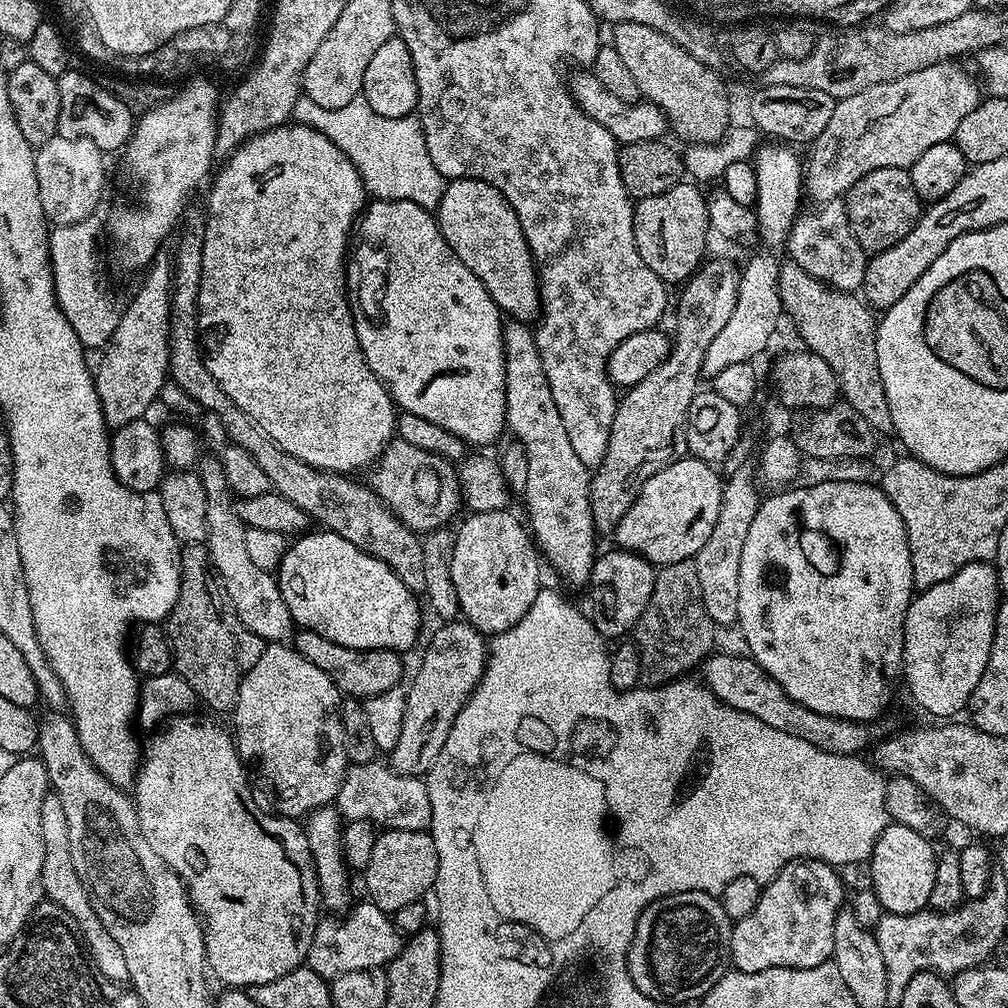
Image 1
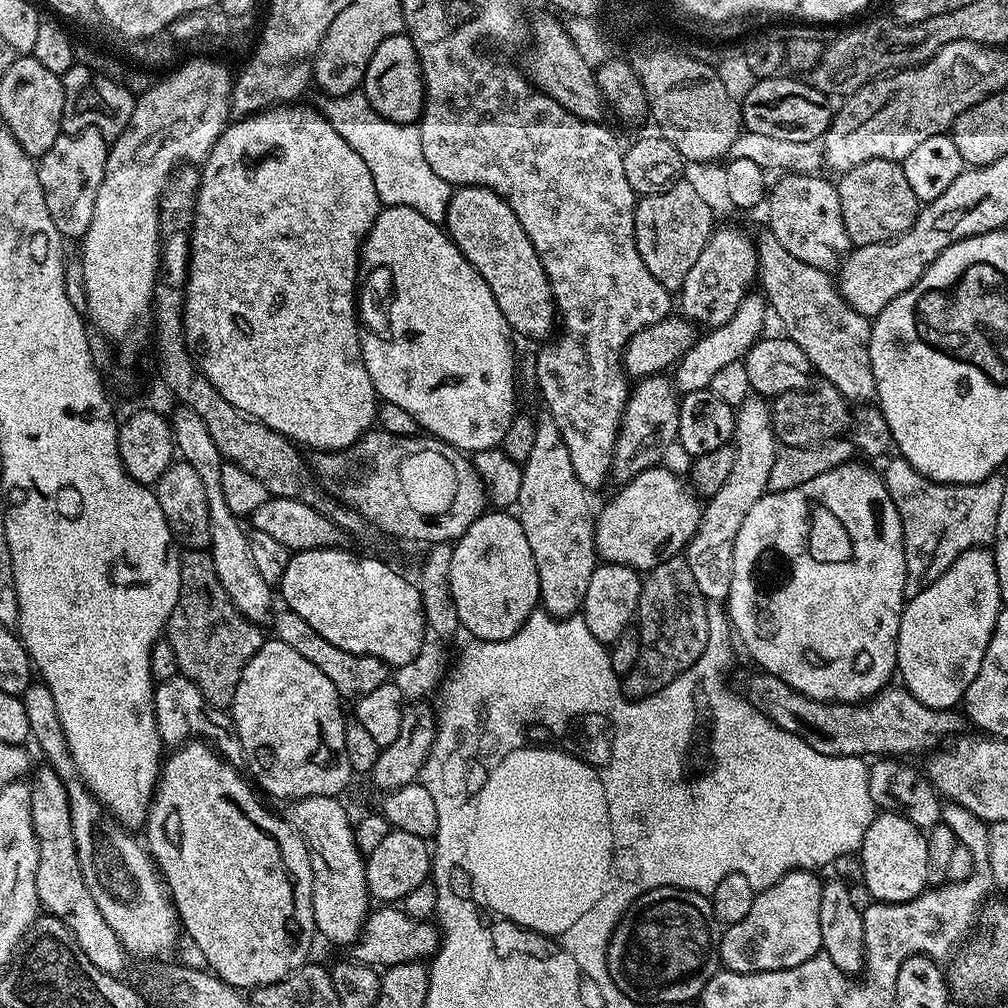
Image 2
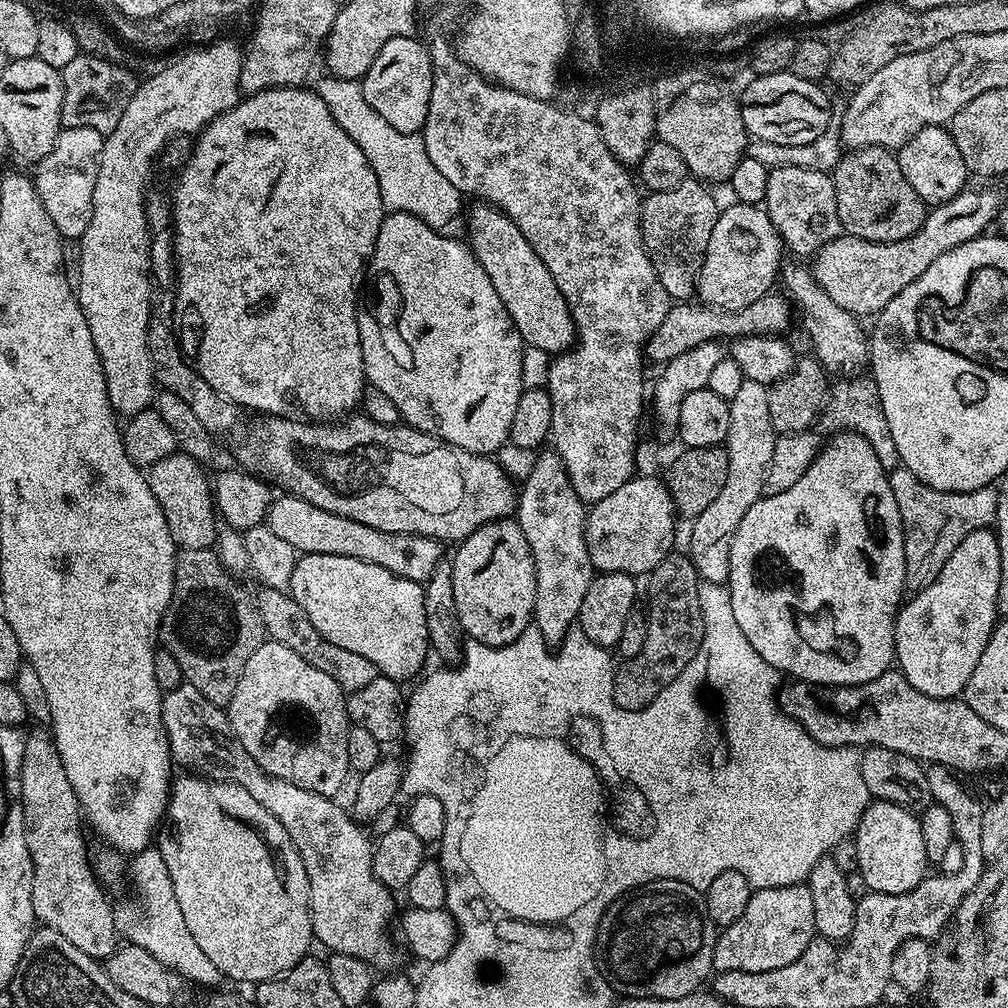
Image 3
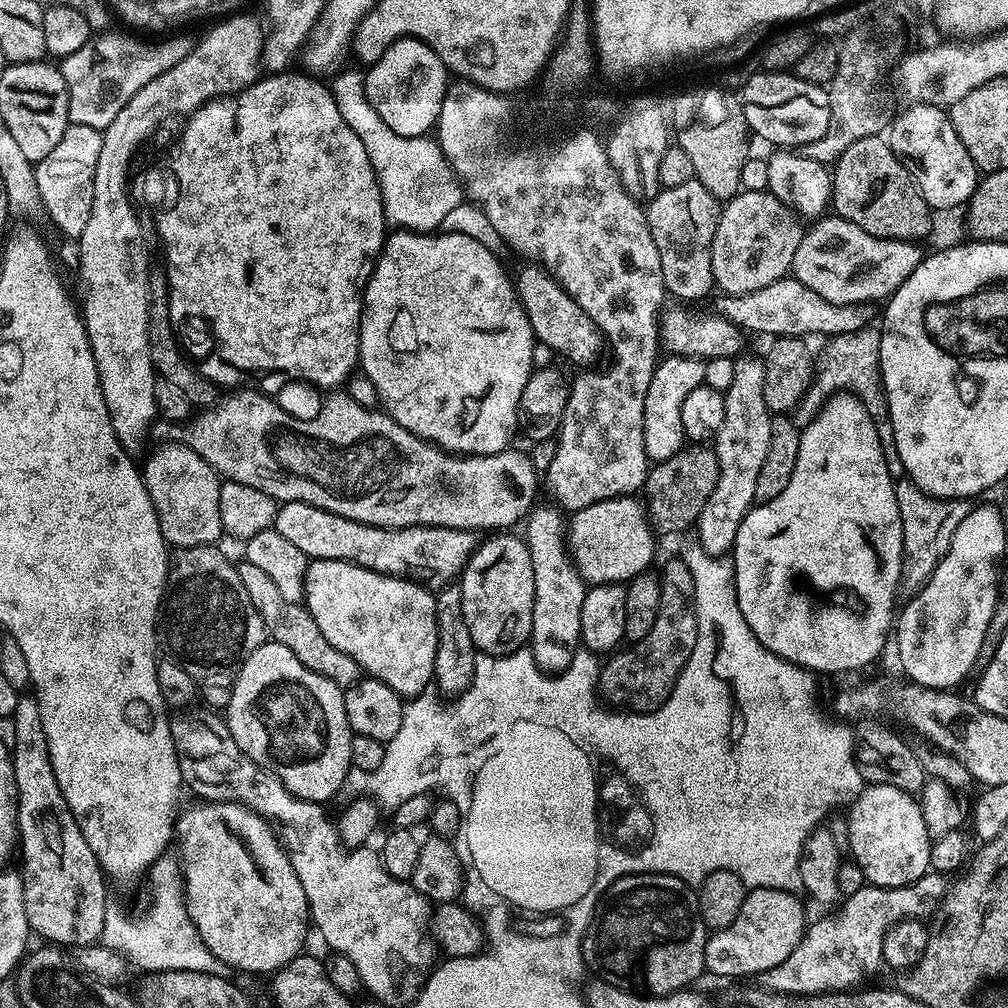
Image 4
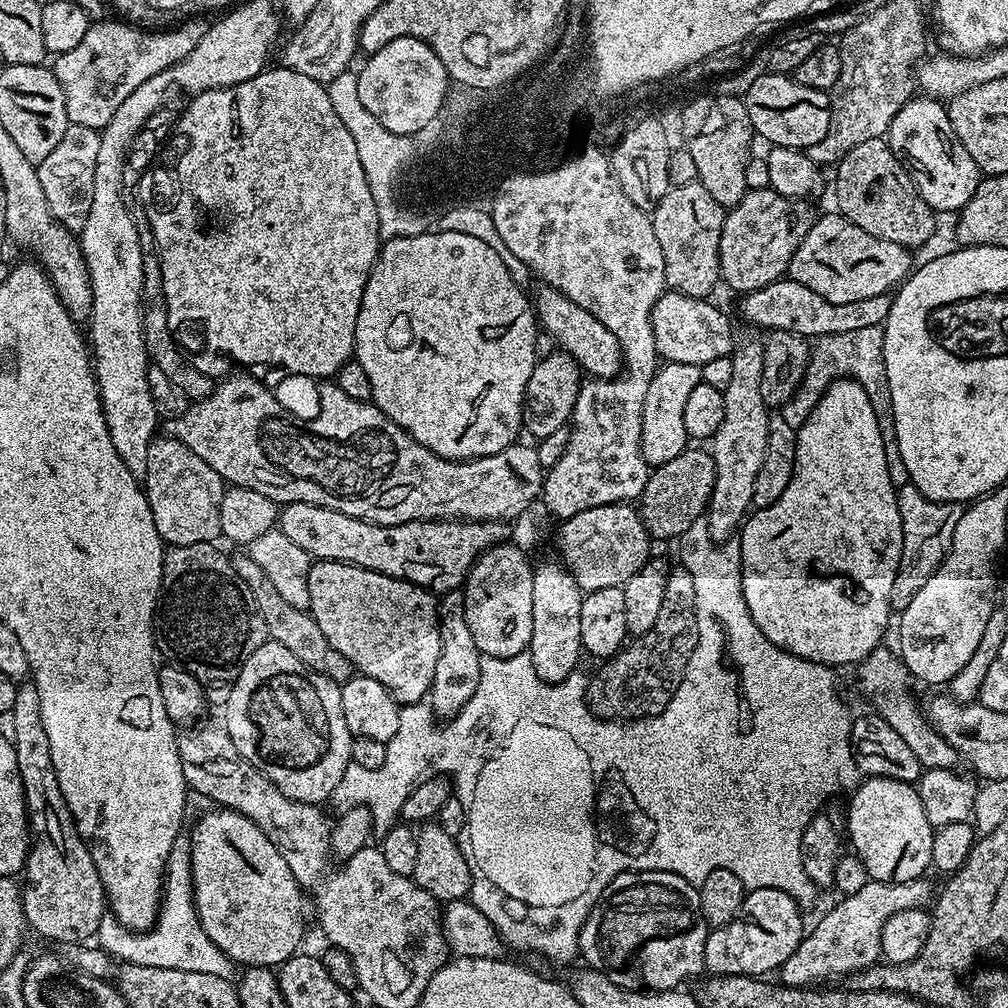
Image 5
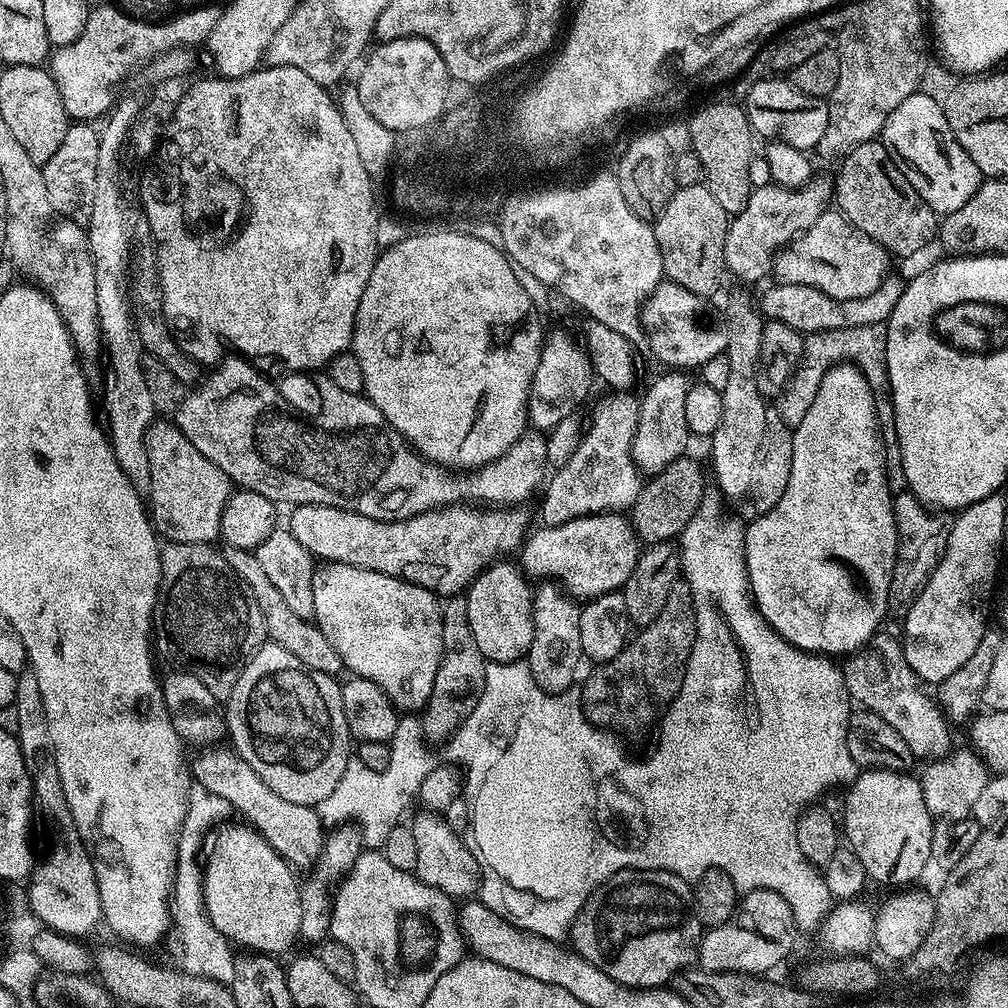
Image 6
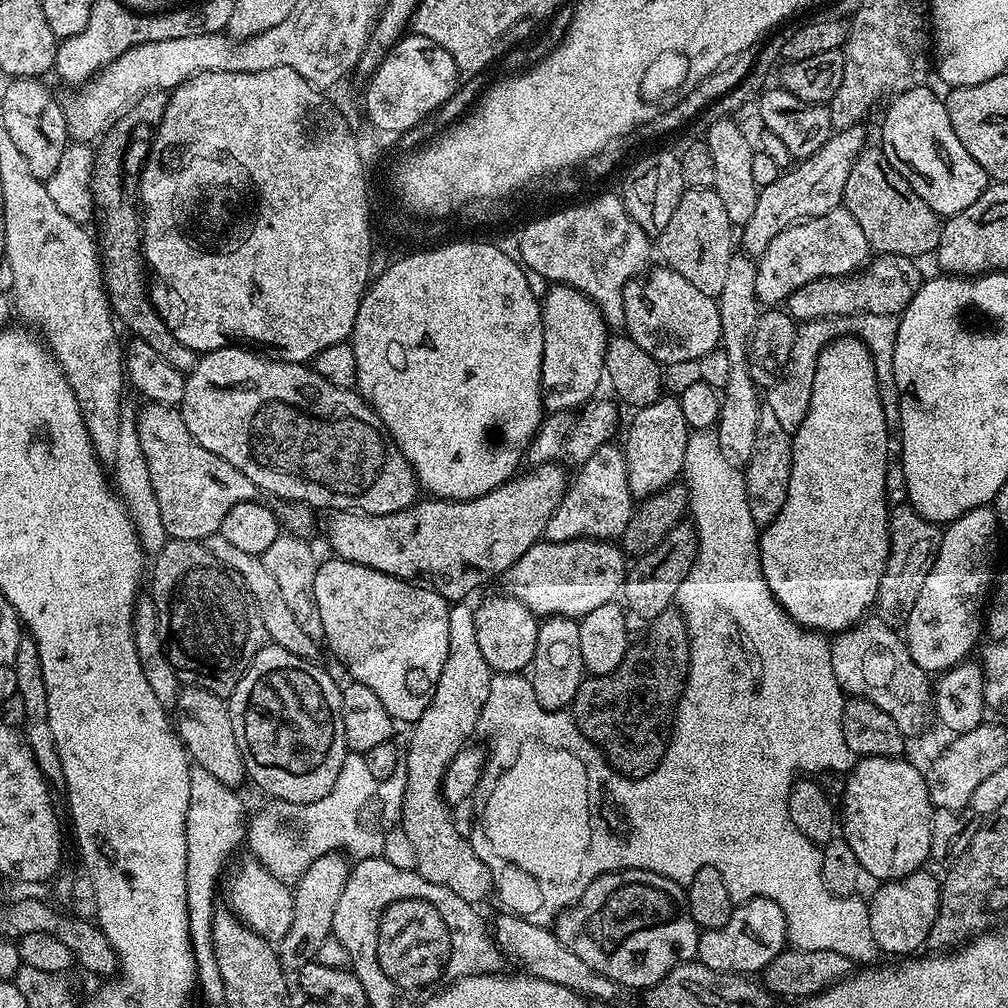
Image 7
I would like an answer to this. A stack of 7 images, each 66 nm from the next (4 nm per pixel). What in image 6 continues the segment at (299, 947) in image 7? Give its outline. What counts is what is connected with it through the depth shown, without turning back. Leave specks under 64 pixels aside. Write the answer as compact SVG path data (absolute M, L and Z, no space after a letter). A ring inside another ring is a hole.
M353 823L336 826L325 835L324 845L311 865L312 873L308 881L300 884L300 897L302 898L302 926L300 927L300 940L309 940L312 946L322 940L329 939L332 931L332 901L334 889L340 881L352 871L354 862L365 851L366 845L360 834L360 829Z

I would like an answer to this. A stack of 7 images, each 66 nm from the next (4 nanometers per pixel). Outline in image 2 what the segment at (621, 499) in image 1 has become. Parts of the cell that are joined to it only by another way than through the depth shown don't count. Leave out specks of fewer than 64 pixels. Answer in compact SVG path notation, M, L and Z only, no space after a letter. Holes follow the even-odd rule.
M717 227L702 254L698 254L698 262L694 262L690 274L686 274L686 282L678 289L679 311L705 329L722 326L731 320L734 310L738 310L745 296L753 291L752 283L755 285L758 280L758 266L756 242L751 235L748 237L740 228ZM657 374L643 377L637 384L640 385L631 389L628 405L620 419L620 429L616 435L616 446L612 455L613 481L627 482L642 474L642 470L657 467L659 460L656 459L659 458L660 447L664 444L660 432L670 442L675 441L678 434L681 397L675 383L667 375Z

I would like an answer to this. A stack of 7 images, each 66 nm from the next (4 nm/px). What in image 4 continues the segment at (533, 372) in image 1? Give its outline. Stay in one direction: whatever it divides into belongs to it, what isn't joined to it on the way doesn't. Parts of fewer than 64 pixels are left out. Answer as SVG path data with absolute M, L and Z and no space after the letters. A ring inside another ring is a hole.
M549 504L541 508L533 507L529 511L522 536L530 550L530 562L534 562L534 618L530 637L532 657L540 671L555 674L567 668L574 649L581 643L582 602L586 581L580 577L570 551L565 513L559 507Z

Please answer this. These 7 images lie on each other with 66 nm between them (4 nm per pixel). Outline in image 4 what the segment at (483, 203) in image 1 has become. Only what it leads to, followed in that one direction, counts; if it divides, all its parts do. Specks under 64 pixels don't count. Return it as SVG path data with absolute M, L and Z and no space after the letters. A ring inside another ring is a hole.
M528 266L514 276L514 295L519 301L524 314L532 327L532 335L537 341L540 340L552 352L557 352L560 356L565 356L568 360L584 366L587 360L592 360L596 356L602 342L599 333L596 331L593 322L583 310L577 306L566 294L566 290L561 284L549 276L543 268L539 266Z

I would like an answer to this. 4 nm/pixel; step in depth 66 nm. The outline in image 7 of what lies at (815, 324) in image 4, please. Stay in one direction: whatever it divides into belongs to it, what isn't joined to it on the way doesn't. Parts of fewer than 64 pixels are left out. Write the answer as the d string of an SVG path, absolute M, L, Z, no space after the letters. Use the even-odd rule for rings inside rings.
M877 255L851 276L823 276L806 286L798 286L786 301L786 311L793 320L824 320L839 312L873 312L876 316L892 316L904 311L920 288L922 275L916 269L917 261L911 256Z

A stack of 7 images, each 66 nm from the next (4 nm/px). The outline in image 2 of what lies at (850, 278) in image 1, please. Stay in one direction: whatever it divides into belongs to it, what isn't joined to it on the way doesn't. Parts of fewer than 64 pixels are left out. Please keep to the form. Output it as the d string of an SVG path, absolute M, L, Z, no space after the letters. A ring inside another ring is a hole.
M785 173L771 187L766 200L767 227L780 244L809 266L835 269L851 251L852 243L842 219L841 198L835 185L815 174Z

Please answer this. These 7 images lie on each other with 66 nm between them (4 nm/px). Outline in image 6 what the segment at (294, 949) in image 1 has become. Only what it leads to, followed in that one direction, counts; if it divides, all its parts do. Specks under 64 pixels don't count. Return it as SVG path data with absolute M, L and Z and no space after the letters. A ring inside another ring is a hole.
M224 826L215 833L216 841L211 841L204 869L204 904L208 907L211 922L233 945L251 950L256 954L280 954L292 943L300 940L302 926L302 898L300 884L291 872L289 861L279 856L272 847L261 838L260 833L251 826L228 828Z

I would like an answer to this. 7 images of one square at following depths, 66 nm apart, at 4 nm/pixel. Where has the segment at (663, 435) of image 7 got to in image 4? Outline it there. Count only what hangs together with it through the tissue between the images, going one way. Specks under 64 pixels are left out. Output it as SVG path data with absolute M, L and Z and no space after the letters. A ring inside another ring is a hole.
M665 355L657 363L650 378L650 390L646 390L644 407L644 449L649 461L659 462L678 454L685 447L686 437L682 430L682 402L690 390L704 384L704 361L694 356Z

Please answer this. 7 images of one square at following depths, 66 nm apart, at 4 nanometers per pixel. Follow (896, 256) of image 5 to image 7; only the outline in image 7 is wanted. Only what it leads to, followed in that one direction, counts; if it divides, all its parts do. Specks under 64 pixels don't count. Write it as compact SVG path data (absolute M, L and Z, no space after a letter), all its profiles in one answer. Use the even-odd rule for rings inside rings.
M841 206L810 220L792 224L778 238L770 238L770 246L756 260L756 298L764 306L780 306L798 286L823 276L851 276L865 267L870 249L862 226L854 222L854 214Z

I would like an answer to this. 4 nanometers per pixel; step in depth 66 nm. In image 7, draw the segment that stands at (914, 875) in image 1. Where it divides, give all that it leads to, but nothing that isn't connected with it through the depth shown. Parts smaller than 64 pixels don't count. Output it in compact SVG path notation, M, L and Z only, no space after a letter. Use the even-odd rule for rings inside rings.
M866 756L857 759L852 771L846 776L842 801L842 836L850 842L854 854L858 854L861 869L867 875L869 872L876 882L897 880L912 872L919 872L927 865L924 863L930 860L928 851L934 805L928 793L928 783L924 780L924 772L904 759L895 756Z

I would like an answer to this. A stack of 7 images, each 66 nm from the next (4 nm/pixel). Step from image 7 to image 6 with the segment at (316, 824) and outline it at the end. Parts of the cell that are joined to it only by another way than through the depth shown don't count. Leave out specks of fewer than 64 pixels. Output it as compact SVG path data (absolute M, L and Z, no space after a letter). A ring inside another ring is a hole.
M412 714L400 716L400 724L390 741L390 766L386 770L370 770L355 758L349 759L338 786L330 798L322 798L318 806L320 819L328 826L341 826L354 822L369 849L379 849L386 842L386 834L401 823L404 804L415 801L420 794L420 783L426 778L430 767L428 752L424 749L426 737L422 724Z

